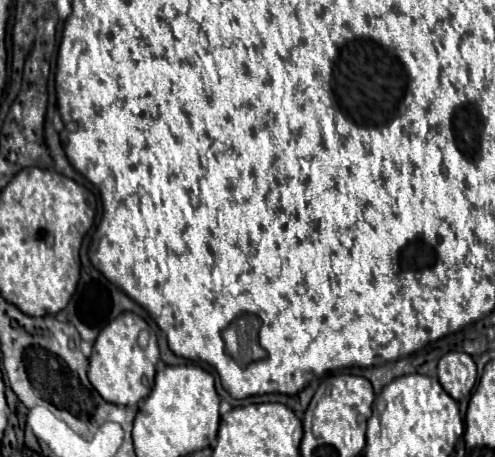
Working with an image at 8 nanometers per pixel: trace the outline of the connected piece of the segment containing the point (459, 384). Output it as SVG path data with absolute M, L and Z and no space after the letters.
M448 352L438 362L438 380L442 388L460 400L468 396L476 384L476 364L466 352Z

